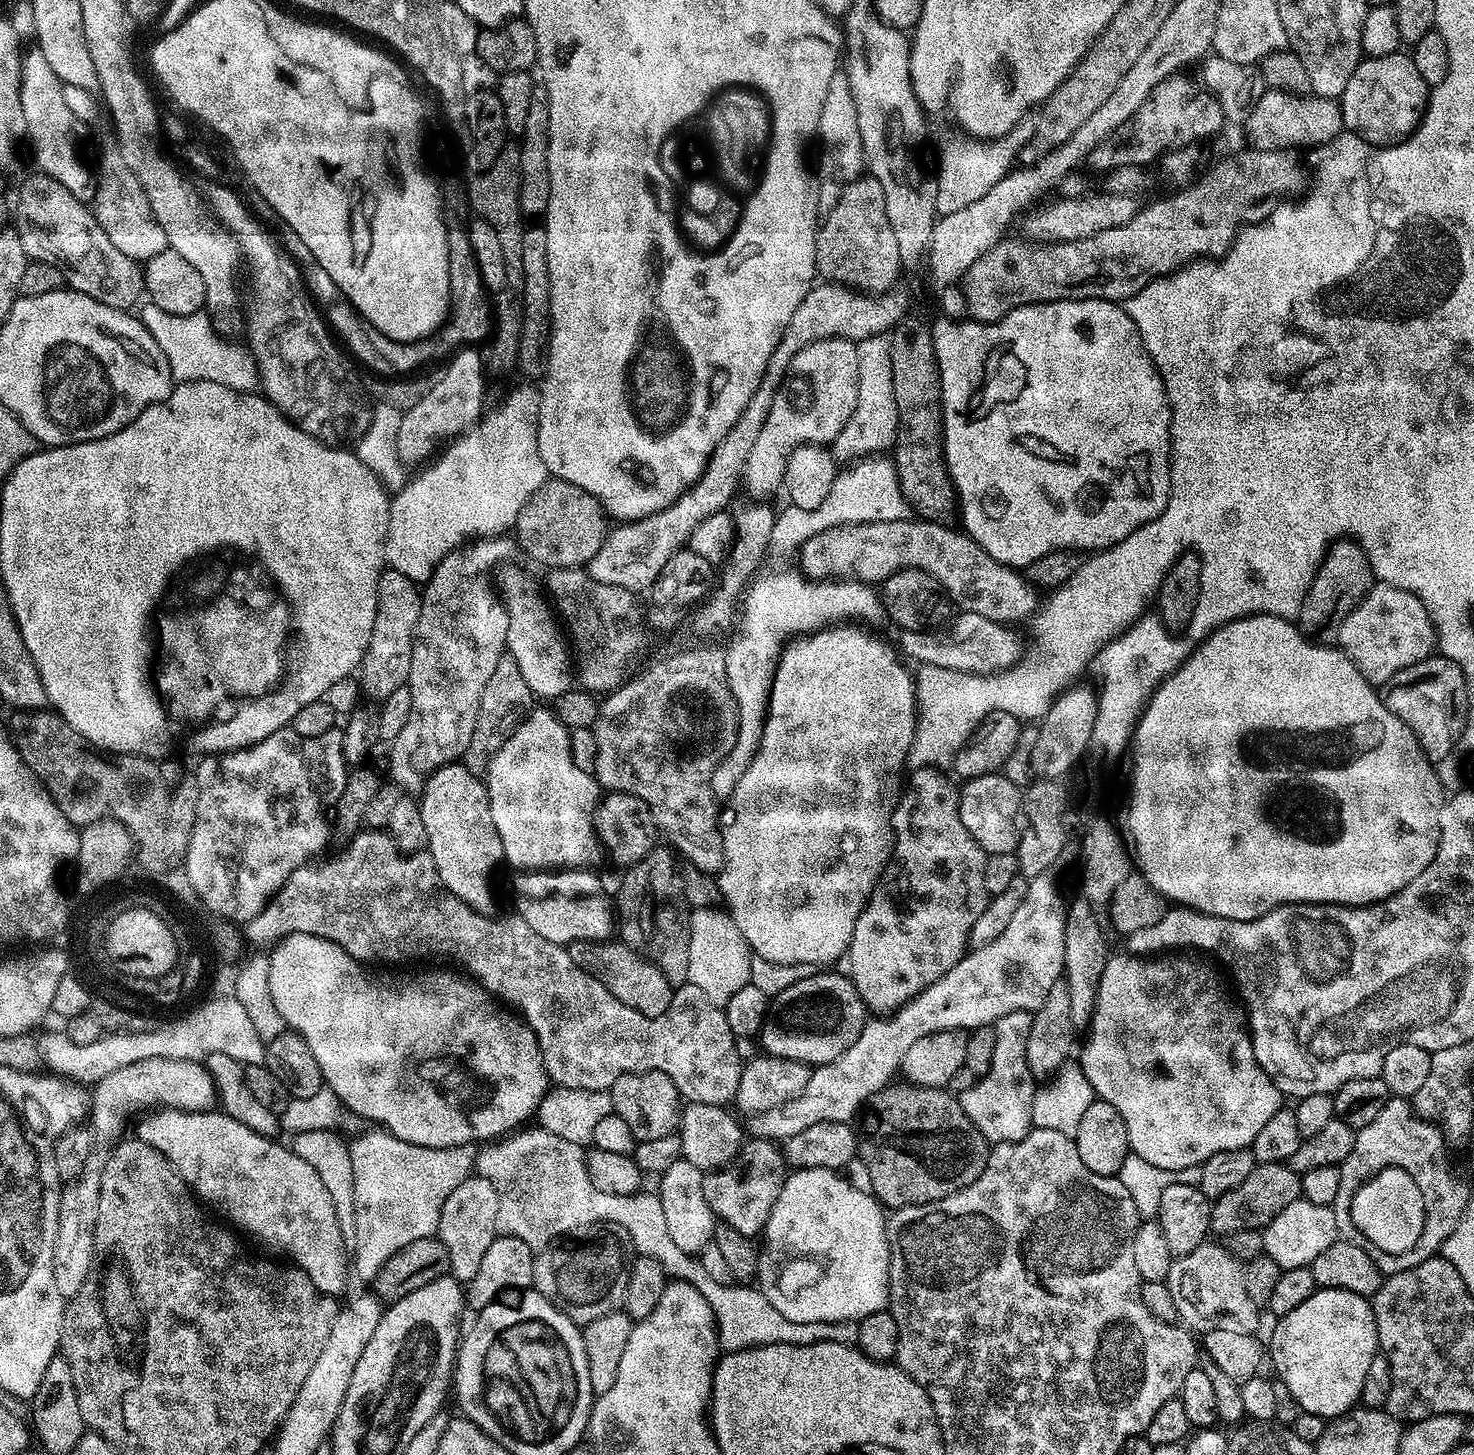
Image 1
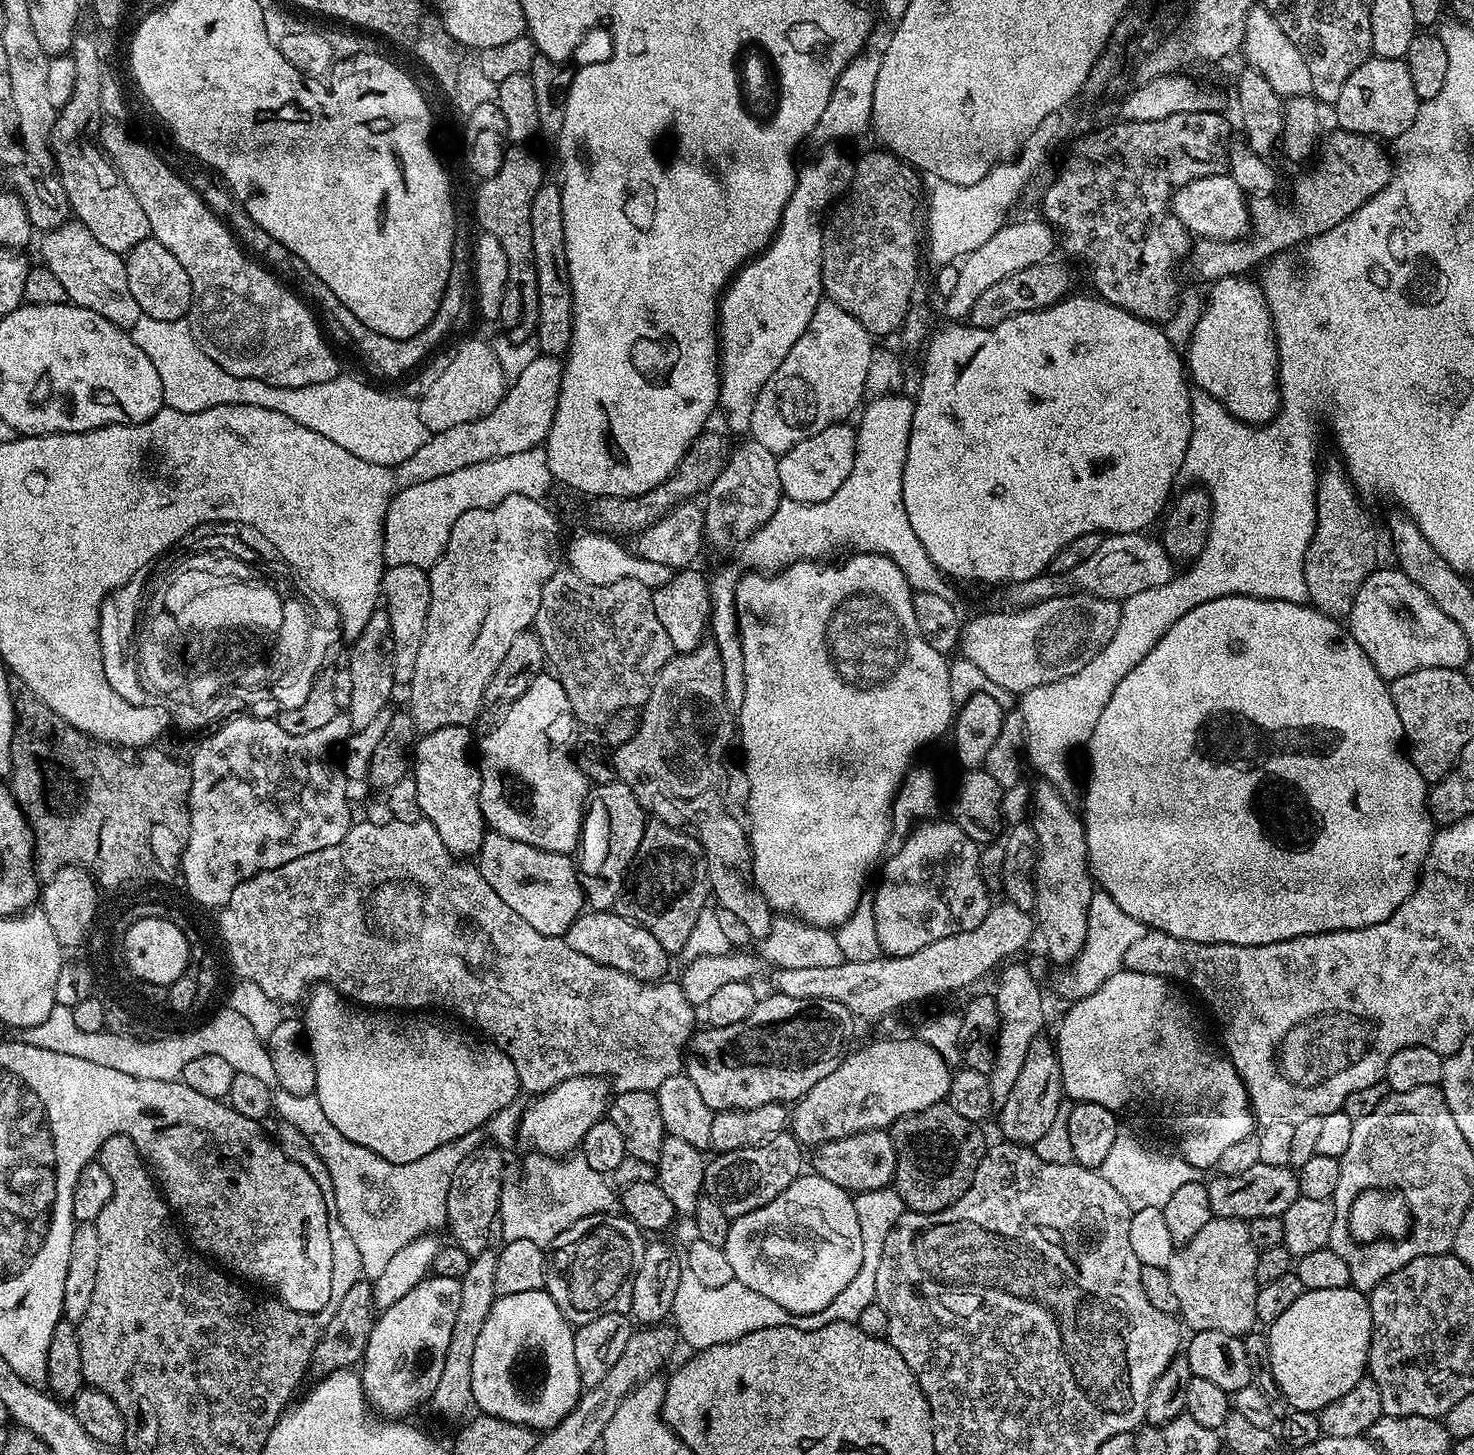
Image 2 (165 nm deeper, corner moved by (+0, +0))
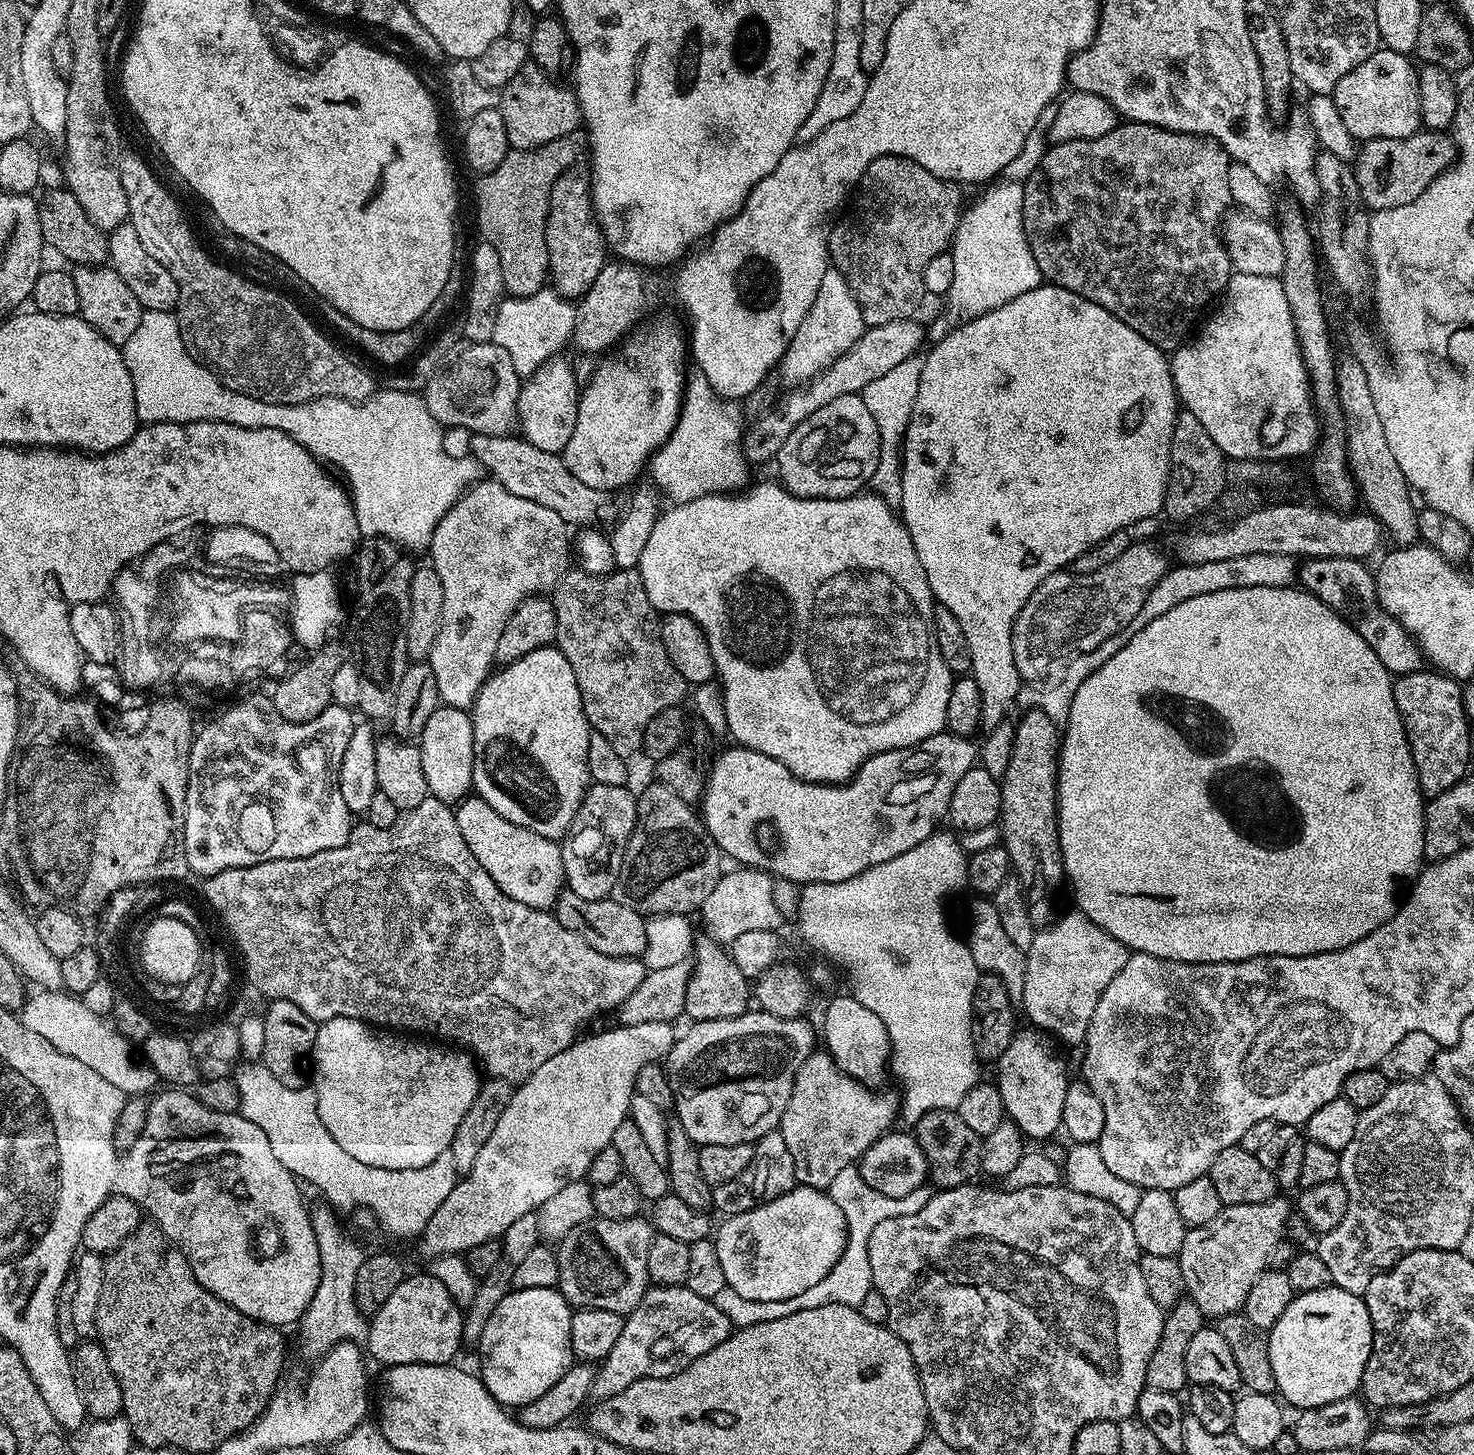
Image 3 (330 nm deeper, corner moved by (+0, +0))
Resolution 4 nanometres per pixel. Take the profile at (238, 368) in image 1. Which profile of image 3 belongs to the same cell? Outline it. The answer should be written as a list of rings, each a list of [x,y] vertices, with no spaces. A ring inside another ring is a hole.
[[[147,310],[142,314],[134,334],[122,346],[130,382],[134,382],[136,418],[146,424],[189,424],[190,422],[230,422],[247,428],[273,428],[288,434],[317,460],[337,464],[344,471],[347,491],[352,498],[352,515],[358,522],[361,537],[383,538],[417,554],[431,549],[438,522],[458,502],[461,496],[481,479],[482,469],[471,454],[451,456],[444,449],[442,426],[430,414],[419,391],[377,391],[363,402],[323,396],[304,404],[271,404],[246,394],[238,394],[225,386],[206,366],[202,366],[186,350],[180,337],[180,327],[172,312]]]

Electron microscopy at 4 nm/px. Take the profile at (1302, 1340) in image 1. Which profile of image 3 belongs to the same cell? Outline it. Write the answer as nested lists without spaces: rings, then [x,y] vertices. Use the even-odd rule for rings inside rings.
[[[1335,1286],[1293,1295],[1290,1306],[1282,1310],[1282,1318],[1267,1329],[1266,1335],[1270,1370],[1274,1370],[1276,1392],[1285,1405],[1293,1404],[1293,1409],[1299,1410],[1326,1406],[1326,1402],[1338,1402],[1347,1396],[1357,1395],[1366,1362],[1372,1353],[1372,1323],[1363,1296],[1355,1296]]]

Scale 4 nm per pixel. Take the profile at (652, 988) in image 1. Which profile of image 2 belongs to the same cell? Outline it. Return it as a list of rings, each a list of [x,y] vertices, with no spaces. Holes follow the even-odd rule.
[[[615,910],[581,912],[570,930],[564,932],[563,938],[570,950],[578,950],[578,954],[586,954],[586,958],[594,958],[594,962],[602,966],[622,970],[622,974],[630,974],[635,980],[659,982],[669,975],[670,953],[662,950],[650,930],[635,924],[633,920],[627,920],[625,916],[619,916]]]

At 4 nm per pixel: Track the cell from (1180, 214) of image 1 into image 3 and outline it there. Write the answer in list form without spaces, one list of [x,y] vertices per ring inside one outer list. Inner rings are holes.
[[[1421,130],[1410,134],[1410,138],[1374,138],[1363,141],[1354,157],[1354,171],[1360,199],[1363,200],[1365,208],[1373,213],[1406,206],[1406,202],[1417,200],[1422,190],[1426,190],[1426,186],[1434,182],[1434,178],[1438,178],[1447,168],[1452,167],[1457,155],[1456,144],[1447,131]]]

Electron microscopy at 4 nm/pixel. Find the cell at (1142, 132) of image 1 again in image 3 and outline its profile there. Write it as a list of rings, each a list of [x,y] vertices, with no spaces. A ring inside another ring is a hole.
[[[1131,122],[1117,123],[1116,128],[1110,130],[1110,134],[1102,134],[1102,138],[1052,144],[1041,158],[1038,171],[1030,173],[1022,184],[1024,187],[1022,226],[1025,228],[1030,250],[1034,254],[1034,262],[1038,262],[1041,277],[1049,284],[1056,284],[1102,306],[1102,310],[1110,310],[1110,314],[1114,314],[1114,318],[1122,318],[1122,322],[1126,322],[1130,330],[1138,330],[1138,334],[1142,334],[1146,342],[1154,342],[1154,346],[1165,350],[1179,348],[1193,331],[1192,319],[1212,299],[1215,301],[1223,293],[1234,271],[1221,232],[1222,221],[1232,204],[1228,185],[1229,163],[1228,152],[1214,138]]]

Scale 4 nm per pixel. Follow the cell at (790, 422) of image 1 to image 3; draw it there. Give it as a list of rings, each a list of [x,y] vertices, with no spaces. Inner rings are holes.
[[[828,267],[826,274],[822,274],[821,284],[816,289],[818,296],[810,304],[810,314],[806,314],[806,318],[800,322],[798,334],[794,334],[792,341],[788,343],[786,354],[778,365],[781,381],[785,385],[792,384],[788,386],[808,383],[819,372],[830,367],[835,360],[842,358],[842,354],[846,354],[846,350],[850,350],[850,346],[854,346],[854,342],[862,338],[866,327],[862,310],[846,278],[842,278],[837,268]]]

